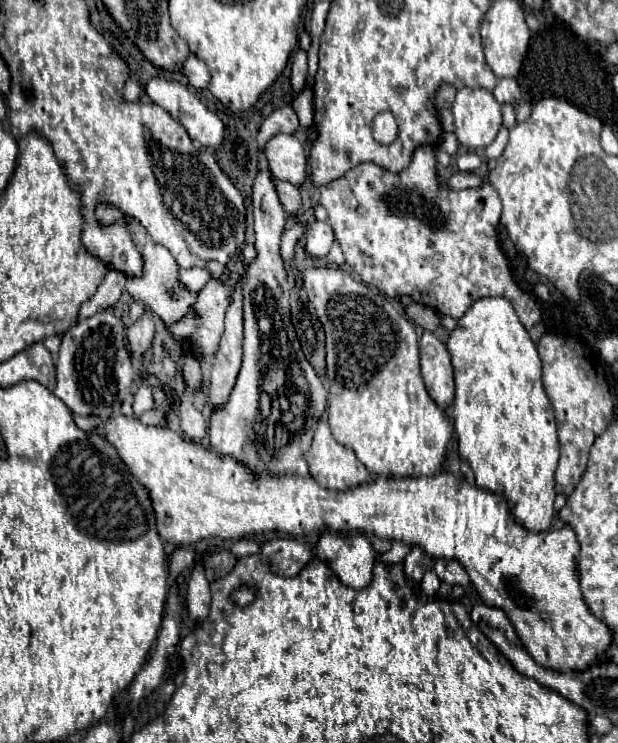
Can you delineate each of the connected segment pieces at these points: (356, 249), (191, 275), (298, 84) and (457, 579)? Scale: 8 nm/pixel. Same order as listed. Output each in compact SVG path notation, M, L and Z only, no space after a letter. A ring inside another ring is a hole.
M429 144L417 146L417 150L415 150L413 156L411 156L411 164L409 164L407 170L401 170L401 172L393 174L393 172L389 172L389 170L383 170L383 168L377 166L377 164L365 162L365 164L355 166L355 170L351 170L345 178L337 178L337 180L333 180L333 182L321 186L319 192L321 192L320 201L315 208L323 206L323 208L325 208L325 216L327 216L327 220L321 221L326 221L331 228L333 228L333 232L335 232L335 236L337 236L341 248L343 248L345 264L351 267L354 272L357 272L359 278L365 284L377 288L379 292L387 294L387 296L395 298L395 300L401 300L403 296L411 296L417 304L435 308L439 314L451 316L451 318L455 318L455 320L463 318L465 312L473 306L473 302L477 302L479 298L485 298L485 296L505 296L507 300L511 300L511 302L513 302L513 308L515 308L515 312L517 312L517 316L519 316L519 320L521 320L521 324L523 324L527 330L531 330L533 324L537 324L537 322L541 320L541 310L539 310L537 302L535 302L529 294L521 292L519 286L513 282L511 272L509 272L509 264L505 262L505 254L501 252L501 246L499 246L499 242L497 242L497 224L499 224L499 216L501 216L501 200L499 200L499 196L497 196L497 190L495 190L491 184L483 184L481 188L467 188L467 190L451 190L451 188L447 188L443 182L439 182L435 148L431 148Z
M189 268L189 270L179 270L179 276L181 276L181 282L193 290L193 292L199 292L209 280L211 280L211 272L207 268Z
M297 50L293 64L291 64L291 88L293 98L305 88L305 76L307 76L307 54L303 50Z
M455 560L443 562L443 564L435 564L435 572L437 572L441 582L447 582L451 586L455 586L455 584L469 584L469 578L467 578L463 566L459 562L455 562Z

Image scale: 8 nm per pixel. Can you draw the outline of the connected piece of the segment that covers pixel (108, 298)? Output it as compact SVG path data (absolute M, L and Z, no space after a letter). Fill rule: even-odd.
M109 270L105 280L99 284L95 296L89 298L85 304L81 304L79 320L87 318L87 316L95 316L99 310L111 308L121 298L121 294L125 290L125 282L127 282L127 276L123 272Z

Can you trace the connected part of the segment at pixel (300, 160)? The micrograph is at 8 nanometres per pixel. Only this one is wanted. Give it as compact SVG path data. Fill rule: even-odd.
M275 134L263 148L269 170L275 178L285 180L287 172L305 172L307 158L301 142L291 134Z

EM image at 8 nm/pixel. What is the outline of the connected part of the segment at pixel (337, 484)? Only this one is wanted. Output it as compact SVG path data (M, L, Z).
M328 412L319 420L311 448L305 454L311 476L329 490L345 490L369 480L369 470L357 460L355 452L333 440L329 430Z

